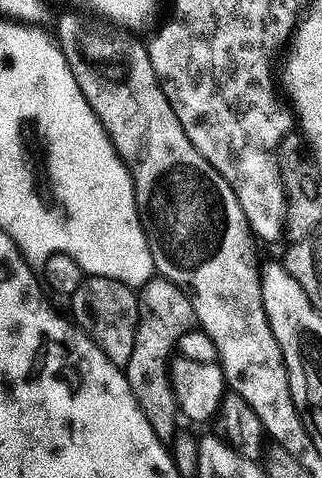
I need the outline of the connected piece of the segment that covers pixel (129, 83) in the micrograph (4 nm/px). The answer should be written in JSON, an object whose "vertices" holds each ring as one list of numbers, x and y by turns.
{"vertices":[[61,16,58,18,55,40,61,52,65,55,65,61,75,78,75,82,79,82,79,90,83,90,83,98,87,98,91,110,95,110,103,130,108,134,110,142,116,147,118,156,121,157,121,160,129,170,129,177,133,180,133,193,137,199,137,211,141,213,146,229,151,233,156,247,158,249,161,247,169,255,170,262,178,268,178,272,175,273,175,279,178,284,187,287,187,291,193,301,193,315,196,323,201,331,208,334,211,342,215,342,217,360,220,363,221,371,225,373,226,385,232,391,239,393,243,398,243,402,247,402,247,406,252,406,252,404,291,403,295,399,295,388,289,382,289,375,285,369,285,356,279,350,277,336,271,330,269,319,265,313,265,303,261,297,261,268,259,263,257,264,256,246,258,247,258,245,255,243,253,231,249,229,247,218,243,214,243,210,239,206,239,202,235,198,229,183,219,174,219,170,215,170,215,166,211,166,211,162,207,162,207,158,203,158,203,154,199,154,199,150,195,150,195,146,191,146,183,126,179,126,179,118,175,118,175,110,171,110,171,102,167,102,165,97,162,81,158,80,155,70,151,66,148,47,144,43,140,44,137,40,120,40,117,36,108,36,107,33,100,32,99,29,92,28,89,24,84,24,77,16]]}

